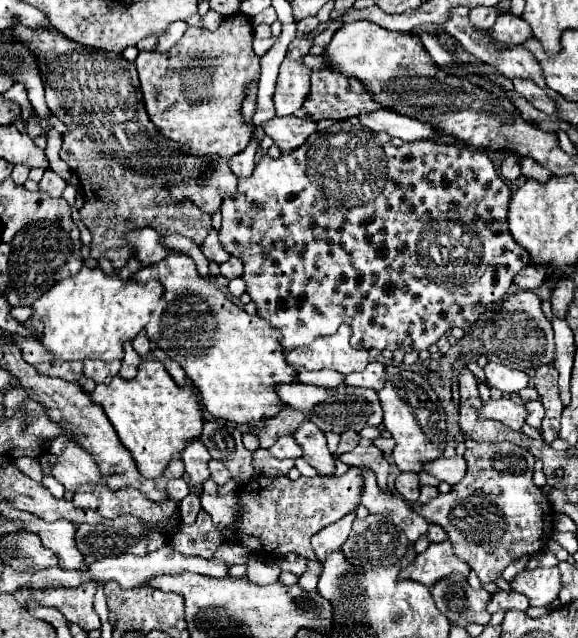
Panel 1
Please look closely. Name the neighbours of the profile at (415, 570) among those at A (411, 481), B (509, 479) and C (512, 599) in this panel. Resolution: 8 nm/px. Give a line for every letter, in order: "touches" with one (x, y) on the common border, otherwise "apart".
A: apart
B: touches (457, 555)
C: apart

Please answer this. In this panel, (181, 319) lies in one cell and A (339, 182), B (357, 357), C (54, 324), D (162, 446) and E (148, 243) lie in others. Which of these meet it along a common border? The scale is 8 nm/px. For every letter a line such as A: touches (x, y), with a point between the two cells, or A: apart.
A: touches (273, 327)
B: touches (287, 360)
C: touches (163, 287)
D: touches (195, 391)
E: touches (159, 262)

